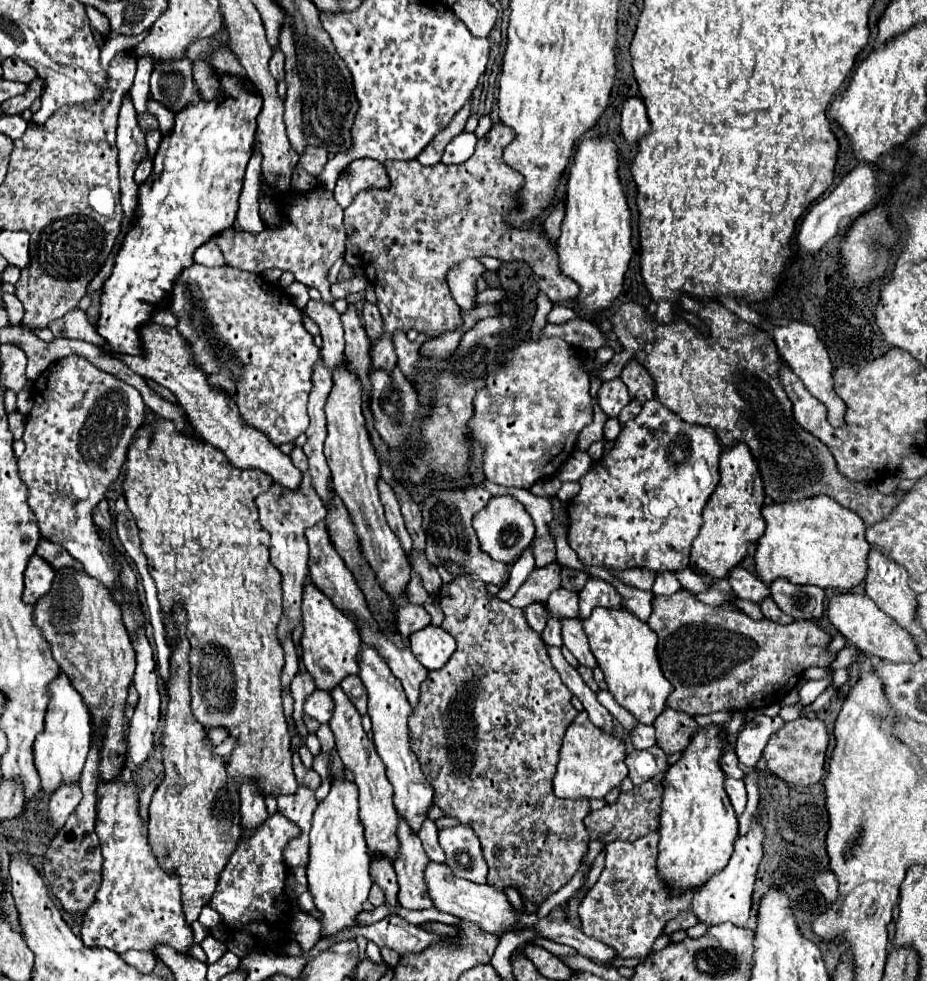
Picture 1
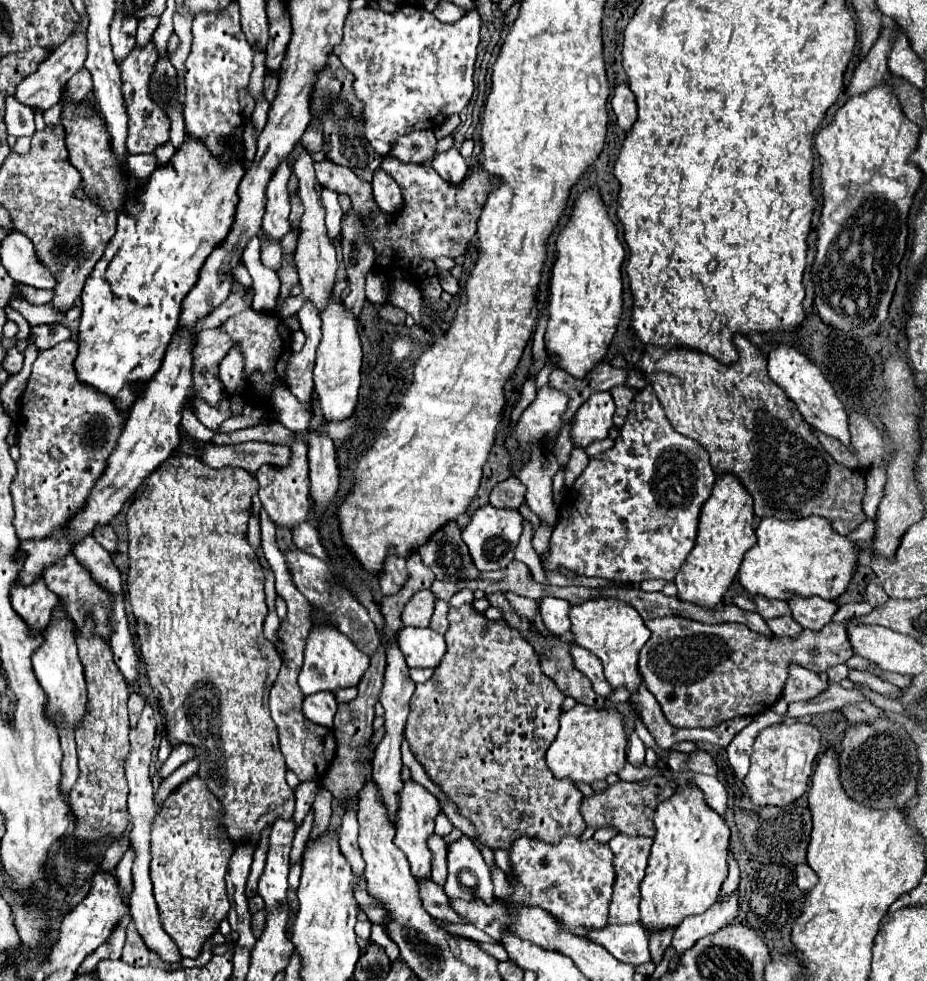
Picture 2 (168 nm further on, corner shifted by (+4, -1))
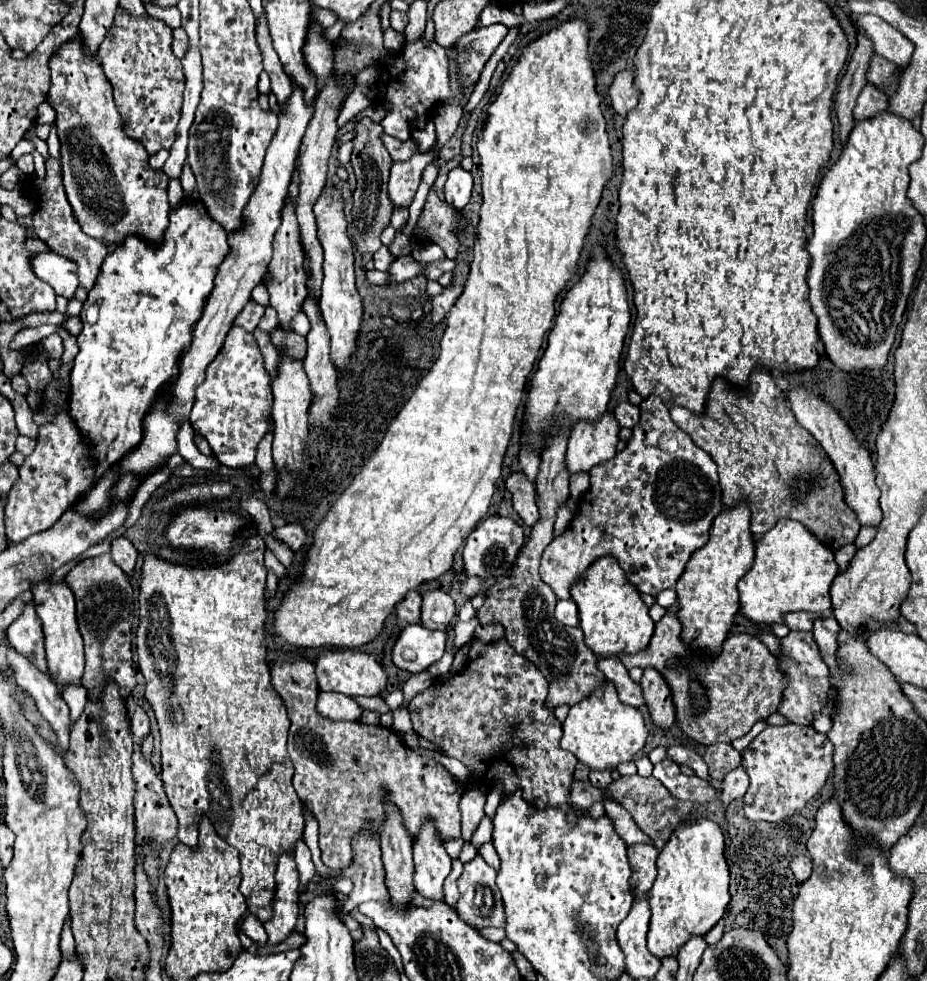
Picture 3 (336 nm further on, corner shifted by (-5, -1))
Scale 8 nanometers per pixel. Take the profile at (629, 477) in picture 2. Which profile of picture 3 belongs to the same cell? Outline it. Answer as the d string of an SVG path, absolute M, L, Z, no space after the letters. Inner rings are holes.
M650 395L650 399L644 399L640 405L640 421L632 429L632 437L626 443L626 449L610 459L610 463L602 463L602 467L594 467L594 471L590 471L590 489L578 501L578 505L580 511L570 521L570 527L560 537L556 537L542 555L542 581L552 587L558 599L570 599L570 585L596 559L614 555L620 567L626 571L630 583L634 583L642 593L656 597L660 591L672 589L676 585L676 581L684 573L690 555L706 545L712 521L722 511L722 491L718 485L714 461L700 447L694 447L692 439L674 425L674 421L670 419L670 411L662 403L662 399ZM660 435L674 435L678 449L660 449Z

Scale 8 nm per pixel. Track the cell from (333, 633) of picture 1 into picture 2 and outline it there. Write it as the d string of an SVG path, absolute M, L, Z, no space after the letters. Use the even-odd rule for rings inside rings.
M317 623L311 627L307 643L305 643L305 663L301 667L299 675L299 687L301 693L307 697L311 693L319 691L337 691L343 687L353 687L359 683L361 675L369 667L369 657L361 653L355 643L347 635L341 635L341 631L329 623Z

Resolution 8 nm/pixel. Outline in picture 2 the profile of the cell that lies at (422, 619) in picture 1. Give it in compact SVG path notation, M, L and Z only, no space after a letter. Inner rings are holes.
M419 591L417 595L413 595L413 599L409 599L409 603L403 609L401 621L405 627L429 627L429 619L433 613L433 601L435 595L429 591Z

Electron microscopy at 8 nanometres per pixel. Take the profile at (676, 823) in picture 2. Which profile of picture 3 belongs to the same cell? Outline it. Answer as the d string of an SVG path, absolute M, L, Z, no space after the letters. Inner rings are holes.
M698 817L696 821L682 823L664 849L658 855L658 877L650 889L650 909L652 909L652 919L650 919L650 929L648 929L648 951L658 957L676 957L680 947L694 935L706 935L722 917L730 901L728 893L728 883L730 883L730 873L728 865L724 859L724 835L722 829L704 817Z

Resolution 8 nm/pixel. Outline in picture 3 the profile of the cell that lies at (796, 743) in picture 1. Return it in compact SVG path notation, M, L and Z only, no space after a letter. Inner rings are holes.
M794 723L766 727L742 751L740 765L750 777L750 787L744 795L746 819L780 823L800 811L826 783L834 767L832 753L834 749L826 735L816 733L814 727L798 727Z

